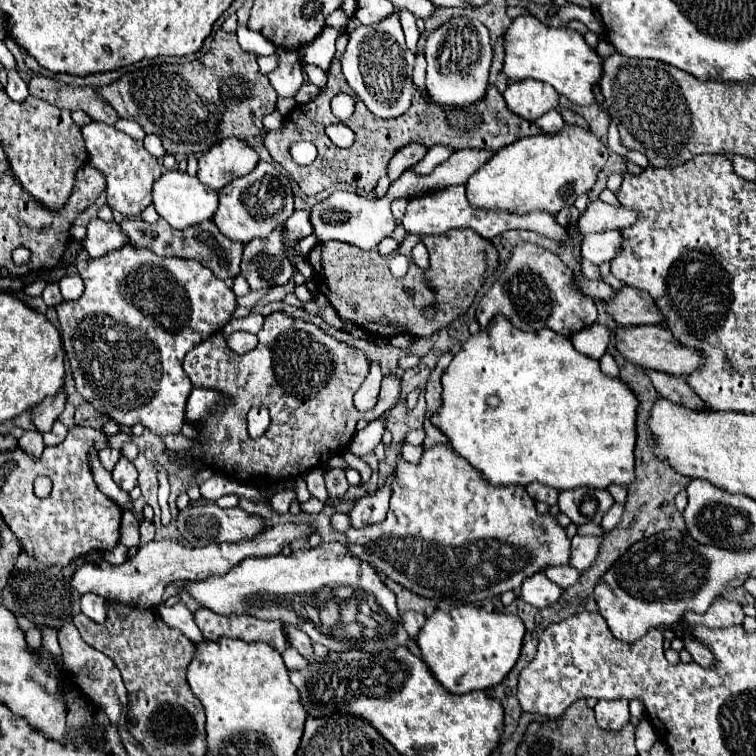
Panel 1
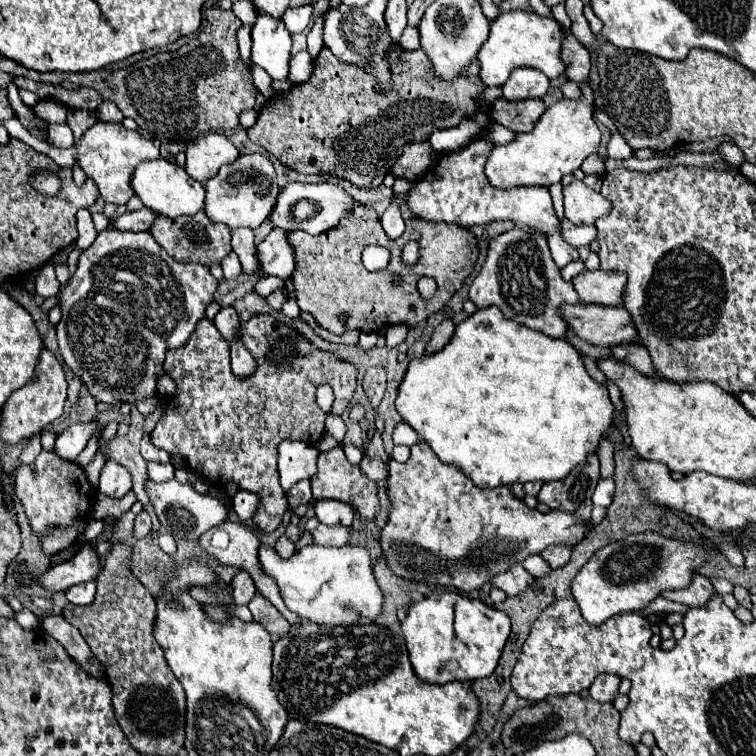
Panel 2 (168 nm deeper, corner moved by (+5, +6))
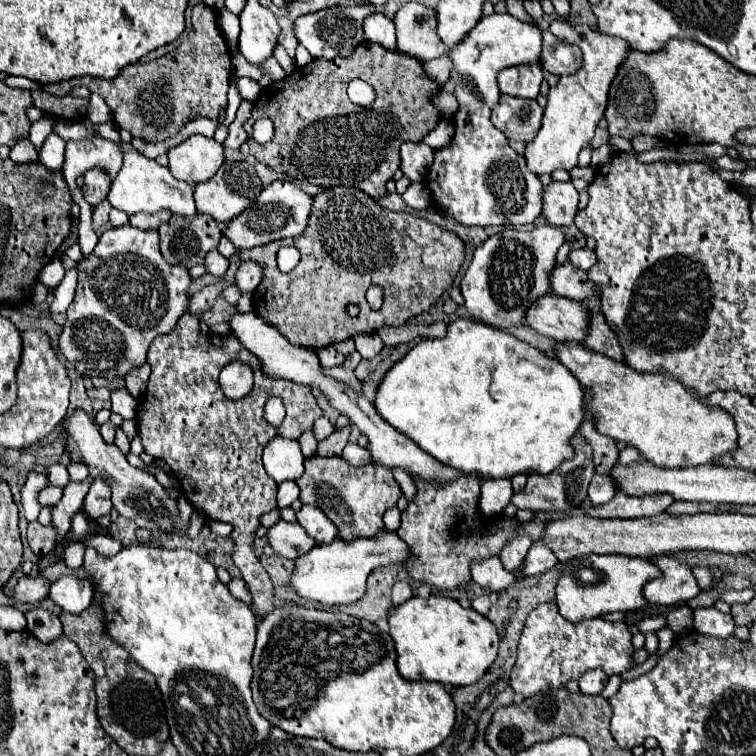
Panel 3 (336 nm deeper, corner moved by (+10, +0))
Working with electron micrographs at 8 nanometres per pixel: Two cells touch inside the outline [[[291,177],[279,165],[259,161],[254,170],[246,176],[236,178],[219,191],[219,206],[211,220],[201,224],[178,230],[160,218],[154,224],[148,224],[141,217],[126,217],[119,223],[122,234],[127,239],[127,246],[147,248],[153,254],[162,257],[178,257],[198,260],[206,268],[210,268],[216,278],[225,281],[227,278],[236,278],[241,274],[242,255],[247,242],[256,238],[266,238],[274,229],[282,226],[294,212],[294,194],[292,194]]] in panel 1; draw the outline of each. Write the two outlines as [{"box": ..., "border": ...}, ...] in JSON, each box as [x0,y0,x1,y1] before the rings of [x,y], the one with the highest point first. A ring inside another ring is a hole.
[{"box":[211,161,294,245],"border":[[[259,161],[250,174],[236,178],[220,189],[219,206],[211,220],[233,242],[246,245],[256,238],[266,238],[294,212],[291,181],[291,177],[279,165]]]},{"box":[119,217,245,281],"border":[[[126,217],[119,223],[122,234],[127,239],[127,246],[147,248],[153,254],[162,257],[178,257],[198,260],[206,268],[210,268],[216,278],[225,281],[227,278],[236,278],[241,274],[241,261],[245,244],[233,242],[224,236],[215,226],[214,221],[205,220],[201,224],[178,230],[160,218],[154,224],[148,224],[141,217]]]}]

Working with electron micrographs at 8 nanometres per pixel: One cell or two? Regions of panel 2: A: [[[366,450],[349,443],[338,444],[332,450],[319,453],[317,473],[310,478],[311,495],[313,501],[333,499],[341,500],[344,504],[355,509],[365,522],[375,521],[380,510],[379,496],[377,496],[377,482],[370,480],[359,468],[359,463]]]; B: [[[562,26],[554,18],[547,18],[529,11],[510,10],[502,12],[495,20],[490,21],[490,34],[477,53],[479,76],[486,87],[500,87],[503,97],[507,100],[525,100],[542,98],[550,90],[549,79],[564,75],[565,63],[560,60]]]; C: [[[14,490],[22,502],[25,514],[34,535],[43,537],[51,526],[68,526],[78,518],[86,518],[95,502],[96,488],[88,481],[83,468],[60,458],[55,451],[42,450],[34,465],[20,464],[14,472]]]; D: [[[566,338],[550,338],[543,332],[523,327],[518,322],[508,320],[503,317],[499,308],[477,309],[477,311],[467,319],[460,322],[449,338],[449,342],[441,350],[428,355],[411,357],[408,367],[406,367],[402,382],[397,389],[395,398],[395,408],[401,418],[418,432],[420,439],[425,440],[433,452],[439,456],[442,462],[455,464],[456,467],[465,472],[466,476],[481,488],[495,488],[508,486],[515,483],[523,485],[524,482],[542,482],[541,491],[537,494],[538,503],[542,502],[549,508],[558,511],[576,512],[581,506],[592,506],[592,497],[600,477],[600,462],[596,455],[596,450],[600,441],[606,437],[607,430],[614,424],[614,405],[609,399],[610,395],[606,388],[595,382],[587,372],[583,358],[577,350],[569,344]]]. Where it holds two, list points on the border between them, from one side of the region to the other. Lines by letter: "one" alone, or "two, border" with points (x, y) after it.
A: two, border (342, 444), (344, 455), (353, 464), (358, 465)
B: two, border (549, 78), (540, 69), (535, 67), (518, 66), (500, 87)
C: one
D: two, border (595, 454), (590, 454), (562, 479), (544, 481), (542, 483)

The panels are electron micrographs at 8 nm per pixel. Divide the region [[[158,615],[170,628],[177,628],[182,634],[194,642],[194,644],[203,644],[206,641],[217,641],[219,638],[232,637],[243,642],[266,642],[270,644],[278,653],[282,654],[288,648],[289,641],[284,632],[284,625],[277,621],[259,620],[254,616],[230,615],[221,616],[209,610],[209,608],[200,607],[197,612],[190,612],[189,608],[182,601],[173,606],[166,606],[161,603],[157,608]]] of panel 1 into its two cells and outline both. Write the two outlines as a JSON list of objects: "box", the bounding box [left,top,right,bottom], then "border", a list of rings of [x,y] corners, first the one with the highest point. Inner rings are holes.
[{"box":[157,601,207,644],"border":[[[182,601],[173,606],[166,606],[164,603],[161,603],[157,611],[167,626],[181,630],[182,634],[194,644],[203,644],[207,641],[203,638],[202,631],[199,630],[198,625],[196,625],[193,612],[190,612],[189,608]]]},{"box":[193,607,289,654],"border":[[[203,607],[193,613],[193,617],[207,641],[214,642],[219,638],[232,637],[249,643],[266,642],[280,654],[285,652],[289,645],[284,625],[277,621],[259,620],[247,615],[221,616]]]}]

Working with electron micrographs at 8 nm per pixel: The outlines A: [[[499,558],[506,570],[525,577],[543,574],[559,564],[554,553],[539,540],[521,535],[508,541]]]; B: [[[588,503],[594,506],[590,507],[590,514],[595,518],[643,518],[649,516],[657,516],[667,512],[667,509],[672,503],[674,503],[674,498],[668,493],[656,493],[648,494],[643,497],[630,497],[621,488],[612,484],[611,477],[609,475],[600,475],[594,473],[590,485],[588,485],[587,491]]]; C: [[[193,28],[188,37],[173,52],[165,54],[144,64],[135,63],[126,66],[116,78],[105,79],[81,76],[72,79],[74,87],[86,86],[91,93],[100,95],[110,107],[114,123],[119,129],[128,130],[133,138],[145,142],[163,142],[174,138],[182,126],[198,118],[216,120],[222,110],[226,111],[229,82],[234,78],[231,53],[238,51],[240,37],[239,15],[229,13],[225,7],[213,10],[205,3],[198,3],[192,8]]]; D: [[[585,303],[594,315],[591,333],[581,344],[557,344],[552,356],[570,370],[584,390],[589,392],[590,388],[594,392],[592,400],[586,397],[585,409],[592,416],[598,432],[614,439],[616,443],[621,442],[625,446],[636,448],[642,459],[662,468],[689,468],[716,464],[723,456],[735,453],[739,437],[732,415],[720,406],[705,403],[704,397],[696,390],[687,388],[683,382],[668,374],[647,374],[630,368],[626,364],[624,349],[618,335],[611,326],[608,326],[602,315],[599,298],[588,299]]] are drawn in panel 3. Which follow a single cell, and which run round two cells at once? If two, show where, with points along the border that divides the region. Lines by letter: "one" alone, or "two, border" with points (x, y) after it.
A: two, border (534, 540), (526, 551), (523, 564), (520, 567), (521, 573)
B: two, border (616, 486), (613, 496), (608, 501), (602, 505), (594, 506)
C: two, border (217, 11), (220, 33), (231, 52)
D: two, border (583, 344), (603, 355), (625, 363)

